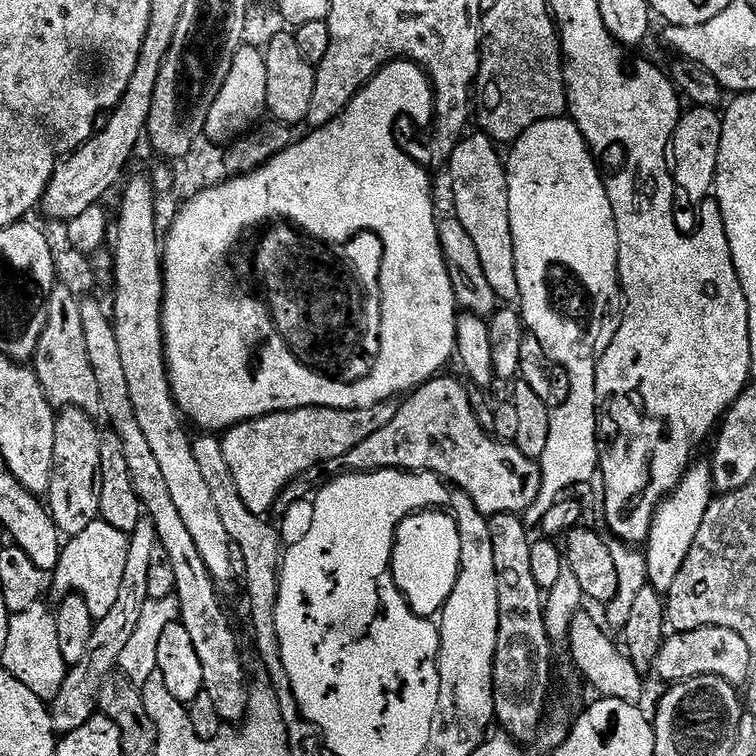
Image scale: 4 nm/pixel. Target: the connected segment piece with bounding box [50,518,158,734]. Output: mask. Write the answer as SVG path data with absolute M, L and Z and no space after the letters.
M141 518L138 526L134 526L134 530L128 537L126 571L122 573L122 587L118 590L118 598L110 609L110 614L96 621L94 630L90 634L90 642L86 645L86 654L82 654L80 661L69 667L58 694L50 701L52 727L57 733L67 734L78 730L78 726L86 726L86 722L90 722L90 718L97 715L104 681L113 675L119 662L119 655L137 627L142 606L149 600L146 578L150 575L150 550L154 550L156 543L158 541L154 522Z

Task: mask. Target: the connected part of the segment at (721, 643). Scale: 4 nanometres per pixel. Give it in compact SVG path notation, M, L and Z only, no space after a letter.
M699 628L679 634L672 634L665 639L662 650L656 658L654 672L667 682L689 680L695 676L721 676L726 682L740 686L753 671L754 653L734 634L734 630L725 628Z

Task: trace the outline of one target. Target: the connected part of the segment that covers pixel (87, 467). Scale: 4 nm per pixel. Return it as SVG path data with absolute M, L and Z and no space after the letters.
M77 408L63 409L56 417L56 433L54 434L54 466L52 467L52 481L46 493L46 507L52 513L52 521L56 523L57 529L65 537L71 538L82 534L82 530L86 530L86 526L90 526L90 522L100 519L100 463L98 462L98 450L100 449L101 429L96 429L96 424L89 413L78 410Z

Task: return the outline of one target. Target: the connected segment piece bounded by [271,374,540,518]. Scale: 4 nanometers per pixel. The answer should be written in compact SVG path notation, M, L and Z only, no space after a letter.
M440 374L420 385L405 400L408 401L397 407L389 424L370 434L370 438L354 446L354 450L327 463L310 466L304 475L291 480L278 494L271 515L284 517L294 502L309 499L310 493L319 492L329 480L341 474L374 472L391 467L440 476L449 485L465 492L480 513L487 517L523 514L535 502L540 489L539 463L522 454L515 443L501 442L478 426L478 418L470 406L468 390L463 383L460 385L448 374Z

